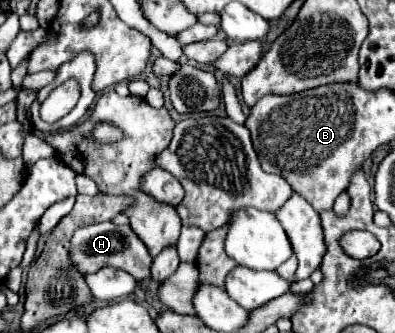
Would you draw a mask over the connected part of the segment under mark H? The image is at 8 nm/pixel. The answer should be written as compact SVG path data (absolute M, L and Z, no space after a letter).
M102 222L102 224L90 224L84 228L78 228L70 240L68 254L70 254L72 266L82 274L98 272L104 266L114 266L114 268L122 268L130 272L136 280L150 278L152 258L130 226L114 226L110 222Z

